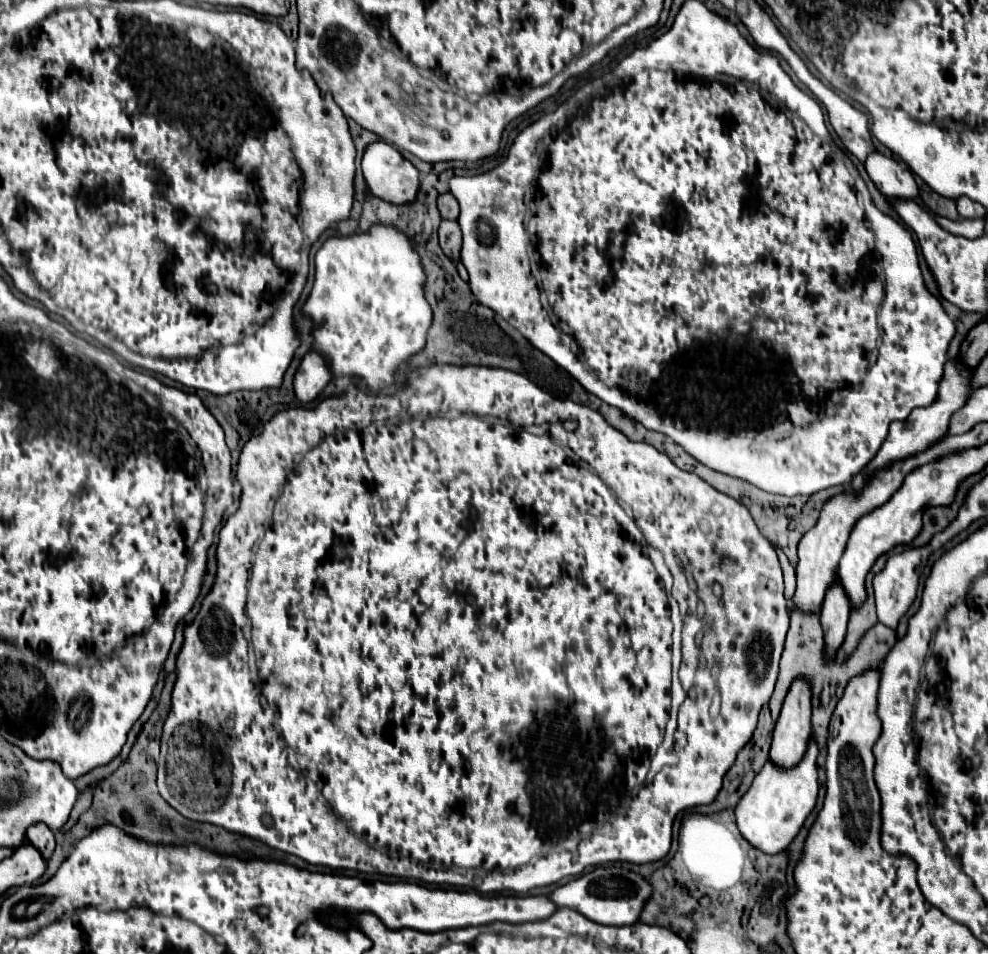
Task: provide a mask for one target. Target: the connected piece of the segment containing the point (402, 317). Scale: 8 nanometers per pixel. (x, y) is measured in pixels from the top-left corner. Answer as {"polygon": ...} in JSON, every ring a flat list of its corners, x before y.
{"polygon":[[375,225,375,227,369,229,369,233,357,233,357,235,351,235,351,237,331,237,331,239,327,239,323,243,323,247,315,255,315,283,313,283,311,295,309,295,307,303,305,303,305,313,309,313,313,317,313,321,315,321,315,325,317,325,315,331,313,331,313,337,315,337,313,349,321,351,329,359,329,365,333,367,335,377,357,375,373,391,379,391,379,389,389,387,393,383,393,377,395,377,395,371,399,369,399,365,407,357,419,353,425,347,425,341,427,341,427,331,429,331,429,325,431,325,431,307,423,297,423,283,425,283,425,273,423,273,423,267,419,263,419,255,413,251,413,245,411,245,409,237,403,231,399,231,397,227]]}

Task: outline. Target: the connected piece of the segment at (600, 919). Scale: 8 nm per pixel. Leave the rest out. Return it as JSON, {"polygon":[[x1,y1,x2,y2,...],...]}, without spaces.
{"polygon":[[609,865,609,867,599,867,575,881,569,881,567,885,559,887,551,895,551,899,557,903,557,907,571,907,575,911,581,911,585,917,589,917,595,923,633,925,637,923,651,895,653,895,653,887,641,873,617,865]]}

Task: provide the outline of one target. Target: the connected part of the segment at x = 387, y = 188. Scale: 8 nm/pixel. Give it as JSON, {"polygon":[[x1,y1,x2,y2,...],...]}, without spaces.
{"polygon":[[379,141,379,143,373,143,371,147,367,147,361,167,363,167,365,181,369,185,369,191,373,195,377,195,379,199,385,199,387,203,411,203,417,197,417,191,421,185,419,171,391,143]]}

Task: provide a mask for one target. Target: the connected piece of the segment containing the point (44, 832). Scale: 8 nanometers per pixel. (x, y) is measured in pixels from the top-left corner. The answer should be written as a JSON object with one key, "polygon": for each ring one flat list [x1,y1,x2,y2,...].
{"polygon":[[35,823,33,827,29,827,27,839,31,845,35,845,41,851,41,855,45,859,49,859,53,855,55,835,53,835,53,831,49,831,49,827,45,827,45,823]]}

